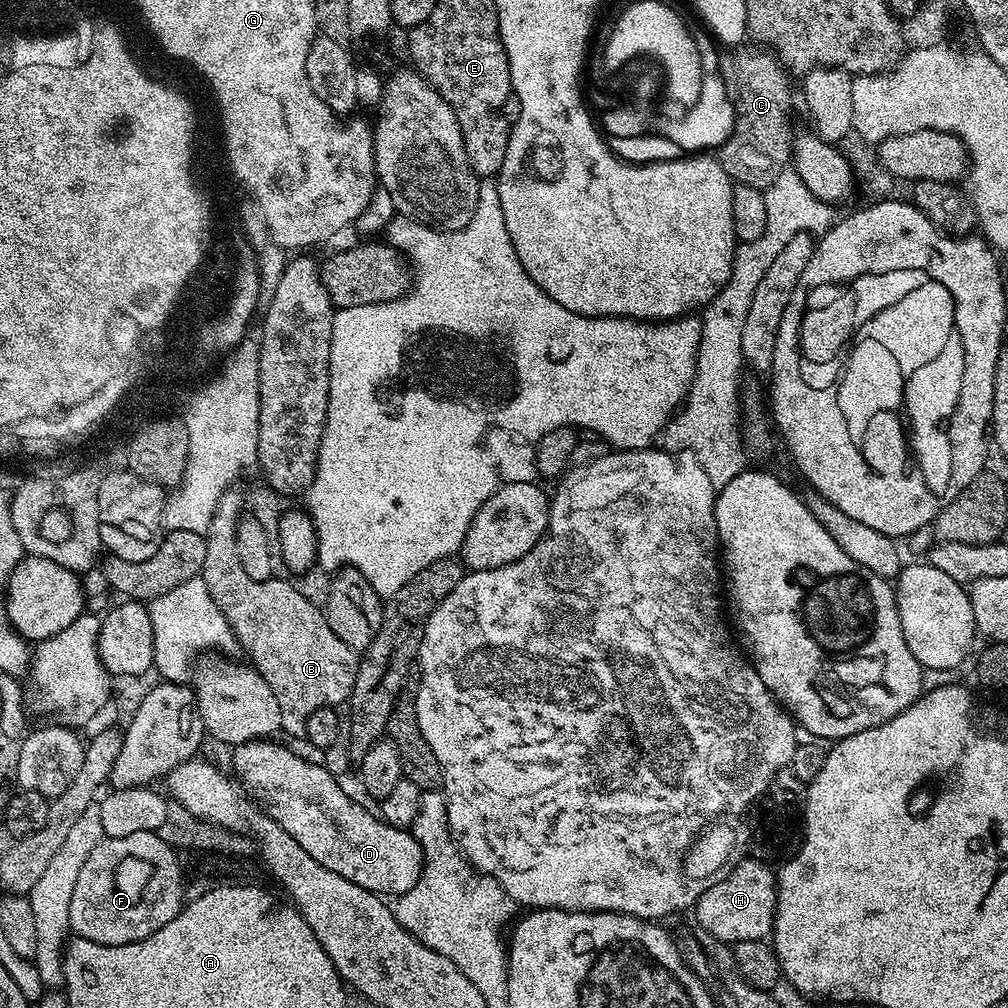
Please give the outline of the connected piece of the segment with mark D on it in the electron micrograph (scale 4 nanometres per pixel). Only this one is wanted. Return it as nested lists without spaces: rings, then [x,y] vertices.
[[[272,738],[251,740],[231,749],[231,771],[241,789],[260,805],[271,820],[282,826],[282,830],[286,830],[286,834],[290,834],[290,838],[294,838],[294,842],[298,842],[298,846],[302,846],[302,850],[306,850],[318,866],[326,866],[326,870],[334,870],[334,874],[350,878],[354,886],[362,886],[362,890],[375,892],[381,898],[395,898],[409,892],[425,866],[422,846],[413,838],[411,831],[395,828],[393,824],[381,820],[375,811],[367,812],[344,793],[341,781],[330,775],[323,763],[303,760],[276,742]]]

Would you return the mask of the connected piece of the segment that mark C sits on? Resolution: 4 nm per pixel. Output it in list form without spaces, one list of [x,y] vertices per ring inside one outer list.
[[[751,46],[735,49],[736,65],[732,68],[731,87],[734,89],[736,121],[733,124],[732,136],[719,149],[718,159],[723,164],[728,175],[736,184],[745,184],[751,188],[766,189],[782,170],[789,167],[792,158],[794,131],[792,132],[792,83],[790,75],[783,62],[776,57],[775,52],[763,46]]]

